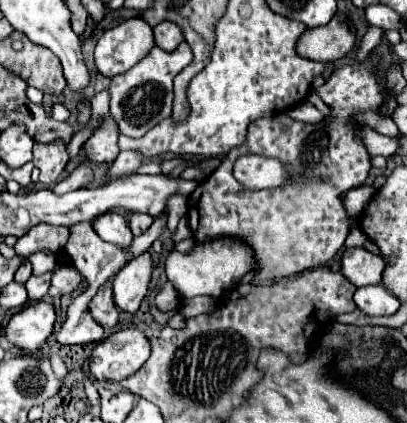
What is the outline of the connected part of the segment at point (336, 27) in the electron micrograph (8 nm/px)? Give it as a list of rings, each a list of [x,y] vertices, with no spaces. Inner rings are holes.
[[[334,16],[332,22],[306,30],[304,36],[300,36],[298,40],[298,50],[304,58],[318,62],[334,62],[344,58],[354,48],[354,44],[356,34],[346,22]]]

